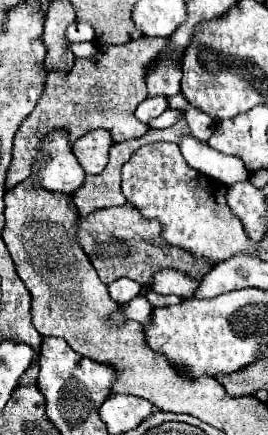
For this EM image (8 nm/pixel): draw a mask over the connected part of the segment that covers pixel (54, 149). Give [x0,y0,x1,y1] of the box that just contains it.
[33,132,83,194]

